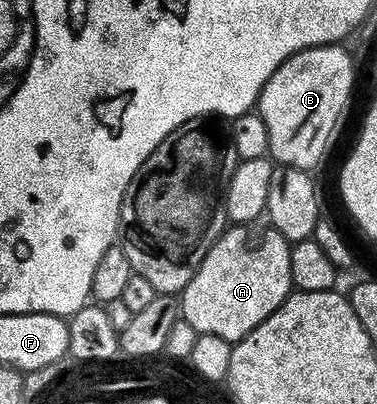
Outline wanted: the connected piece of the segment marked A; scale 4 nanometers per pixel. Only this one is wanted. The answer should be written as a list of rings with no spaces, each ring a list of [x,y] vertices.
[[[237,223],[232,227],[226,228],[225,232],[221,234],[221,238],[207,251],[203,263],[199,263],[199,267],[195,271],[191,283],[187,283],[187,287],[181,290],[179,294],[180,316],[184,318],[197,333],[219,335],[219,339],[227,339],[230,343],[242,341],[248,333],[255,331],[255,327],[259,327],[259,323],[263,323],[263,319],[267,319],[271,316],[271,314],[289,297],[293,289],[293,280],[291,279],[291,255],[289,254],[290,242],[286,241],[283,235],[279,235],[271,227],[264,227],[265,229],[253,228],[257,227],[250,227],[245,223]]]

